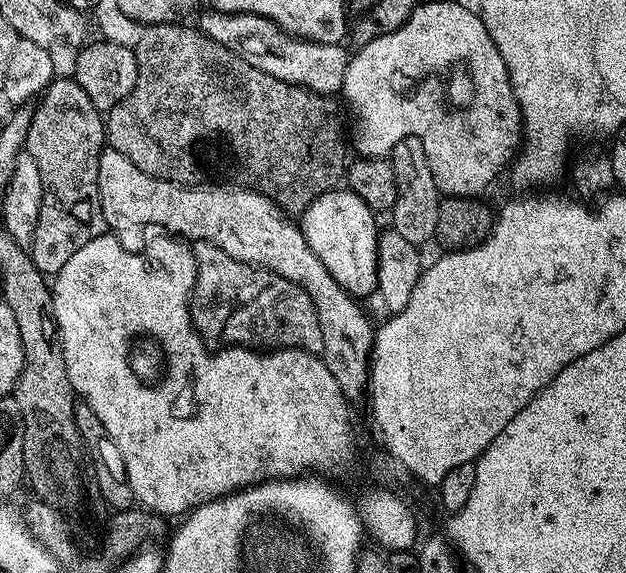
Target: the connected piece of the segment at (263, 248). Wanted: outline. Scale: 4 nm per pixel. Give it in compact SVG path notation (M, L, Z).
M111 147L101 152L98 163L98 191L105 222L112 223L112 220L116 220L125 221L128 225L157 225L165 234L175 235L192 243L209 241L222 251L226 251L226 255L247 265L256 265L259 269L268 269L271 273L282 275L282 279L290 279L290 283L298 283L298 287L305 289L312 297L318 321L322 327L324 344L322 356L330 367L330 375L338 379L338 387L342 387L345 397L363 398L368 388L368 367L372 359L374 325L368 322L367 315L356 306L359 305L357 298L342 288L330 275L330 271L326 271L326 267L322 267L318 255L310 251L299 224L288 225L289 218L284 210L279 209L269 197L264 197L255 191L244 194L240 190L243 188L240 187L224 187L228 189L220 193L220 188L221 186L216 183L189 187L174 185L170 181L160 181L157 177L146 175L141 169L134 167L130 159L126 159Z

